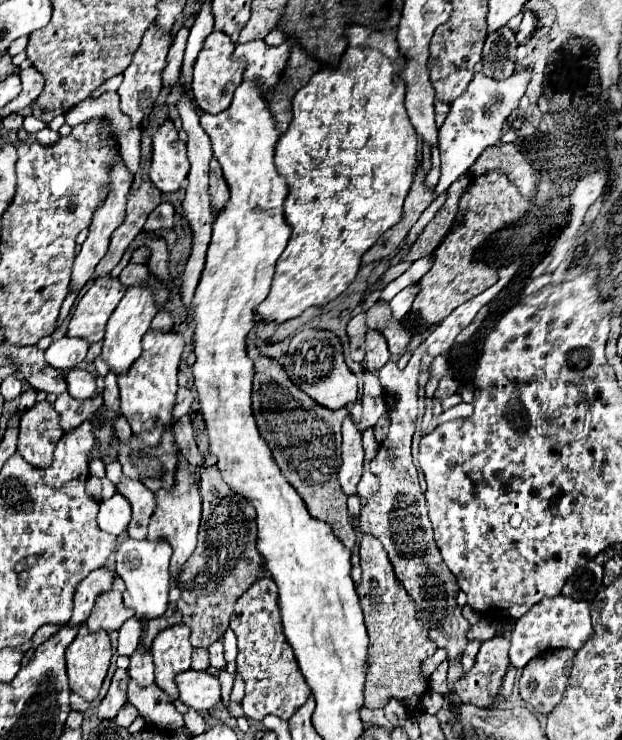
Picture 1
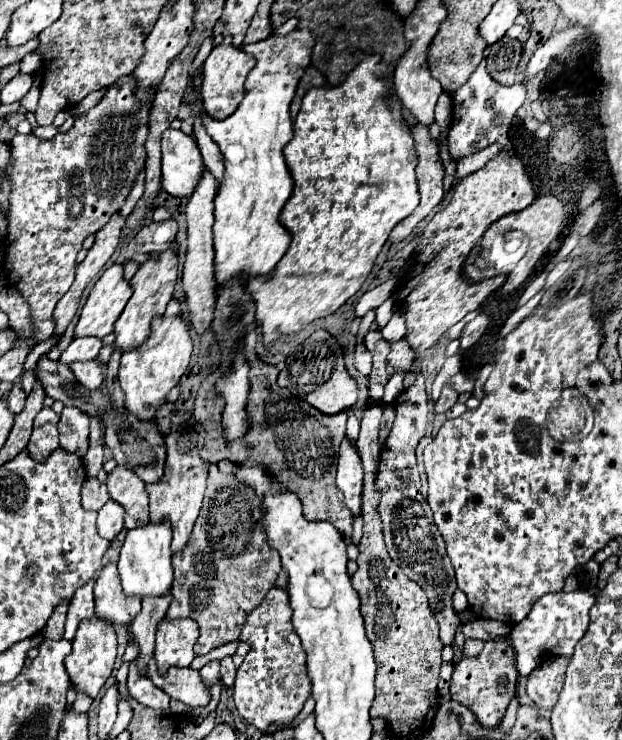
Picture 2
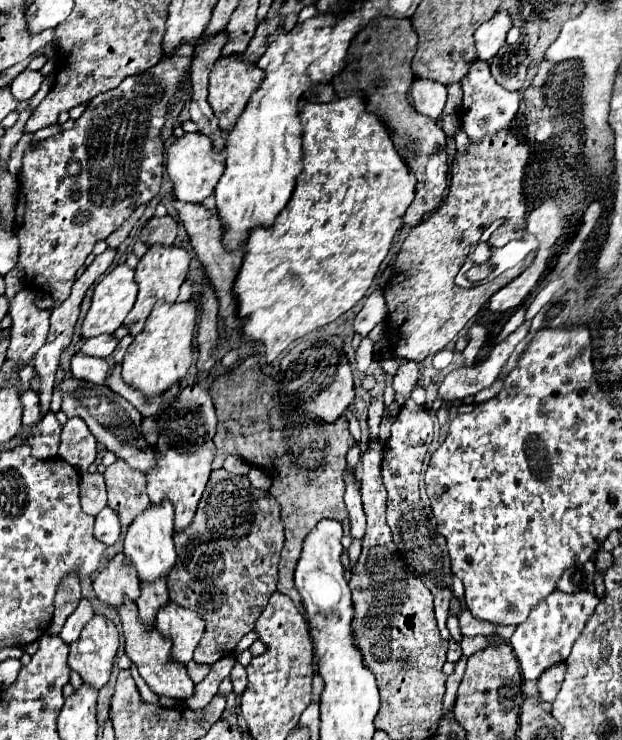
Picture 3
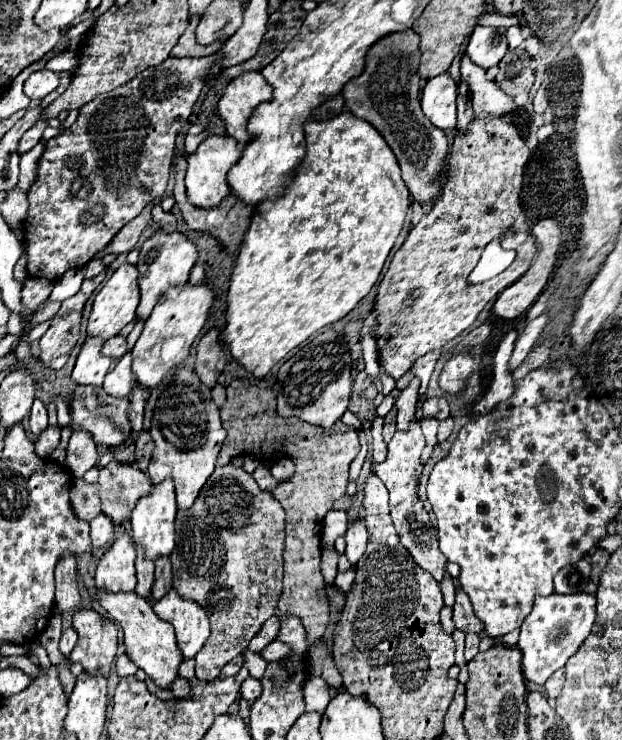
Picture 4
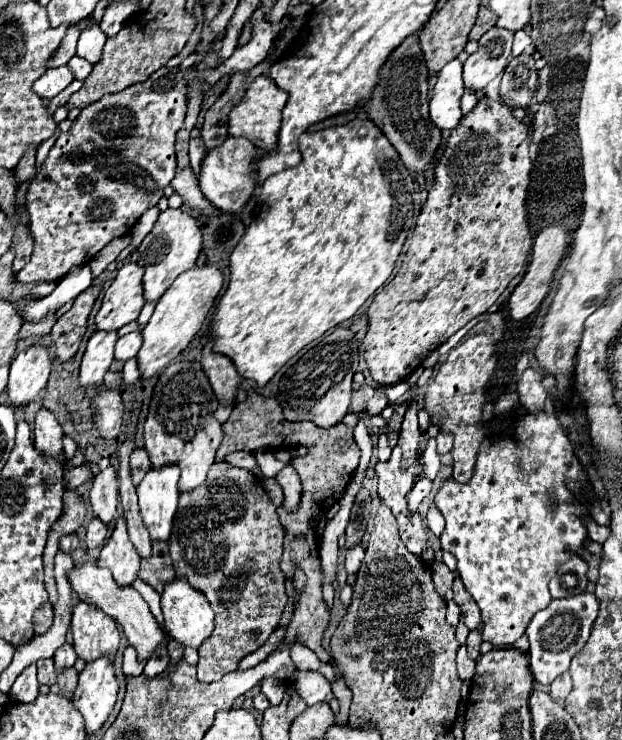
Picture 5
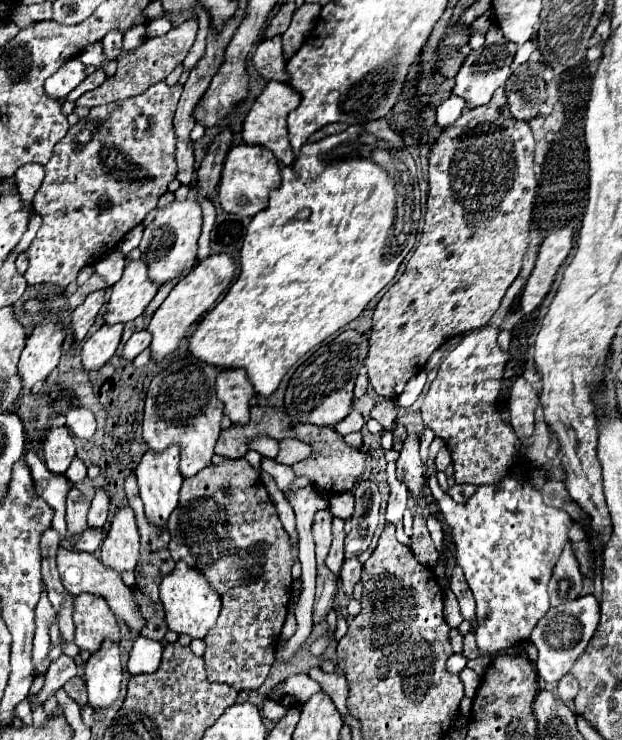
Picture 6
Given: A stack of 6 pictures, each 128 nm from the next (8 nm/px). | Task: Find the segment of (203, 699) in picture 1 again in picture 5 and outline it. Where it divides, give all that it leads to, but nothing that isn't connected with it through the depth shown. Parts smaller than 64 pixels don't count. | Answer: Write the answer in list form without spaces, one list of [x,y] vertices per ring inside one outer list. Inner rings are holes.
[[[96,564],[76,566],[74,570],[68,572],[68,578],[70,578],[70,584],[72,584],[74,592],[78,594],[78,598],[82,602],[94,604],[96,608],[104,610],[108,616],[112,616],[124,628],[124,634],[128,638],[128,644],[136,648],[138,660],[146,662],[146,660],[158,656],[158,648],[164,644],[164,640],[168,640],[168,634],[160,628],[160,624],[152,616],[148,604],[144,602],[144,598],[132,586],[126,586],[126,588],[116,586],[110,570],[100,568]]]

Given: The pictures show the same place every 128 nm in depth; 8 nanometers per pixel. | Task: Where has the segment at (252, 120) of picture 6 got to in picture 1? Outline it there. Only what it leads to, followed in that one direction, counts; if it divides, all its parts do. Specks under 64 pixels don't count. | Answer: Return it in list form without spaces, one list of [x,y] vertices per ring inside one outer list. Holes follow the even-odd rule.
[[[212,32],[206,40],[204,46],[194,62],[194,76],[192,76],[192,94],[196,104],[208,112],[208,114],[218,114],[222,110],[226,110],[232,102],[234,90],[240,86],[242,82],[242,72],[244,72],[244,62],[240,60],[232,60],[230,54],[234,50],[234,42],[224,36],[224,32]]]

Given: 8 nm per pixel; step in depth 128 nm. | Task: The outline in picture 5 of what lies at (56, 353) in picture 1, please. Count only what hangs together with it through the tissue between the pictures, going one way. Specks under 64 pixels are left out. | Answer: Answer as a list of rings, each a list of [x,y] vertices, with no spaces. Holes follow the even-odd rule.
[[[130,332],[122,338],[118,338],[116,346],[114,346],[114,358],[116,360],[130,360],[138,354],[142,346],[142,334],[140,332]]]

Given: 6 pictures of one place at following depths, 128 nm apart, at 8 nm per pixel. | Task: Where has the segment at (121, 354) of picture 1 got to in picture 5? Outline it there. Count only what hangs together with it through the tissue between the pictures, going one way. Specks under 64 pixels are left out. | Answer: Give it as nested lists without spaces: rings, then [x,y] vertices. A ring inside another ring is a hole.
[[[164,210],[152,232],[142,240],[138,246],[138,266],[144,268],[144,298],[148,302],[158,302],[160,296],[166,292],[166,288],[172,284],[172,280],[190,270],[196,264],[196,258],[202,250],[202,234],[200,234],[200,224],[194,216],[182,212],[182,210]]]

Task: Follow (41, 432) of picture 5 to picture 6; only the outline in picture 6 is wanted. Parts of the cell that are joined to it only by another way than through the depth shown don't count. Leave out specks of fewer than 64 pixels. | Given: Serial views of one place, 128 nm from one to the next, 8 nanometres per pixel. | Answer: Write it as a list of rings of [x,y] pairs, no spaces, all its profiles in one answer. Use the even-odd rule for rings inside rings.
[[[66,426],[48,428],[48,436],[44,440],[44,450],[42,450],[42,460],[48,466],[48,470],[54,474],[64,474],[74,454],[76,448]]]

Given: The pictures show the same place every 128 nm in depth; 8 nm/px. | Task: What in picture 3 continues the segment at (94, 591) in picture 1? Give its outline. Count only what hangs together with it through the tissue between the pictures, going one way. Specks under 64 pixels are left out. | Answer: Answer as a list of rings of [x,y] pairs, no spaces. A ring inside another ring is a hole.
[[[80,598],[80,604],[78,608],[68,616],[62,632],[60,632],[60,638],[66,642],[66,644],[72,644],[78,636],[80,636],[80,630],[84,628],[84,624],[94,616],[94,610],[92,610],[92,602],[88,602],[88,598]]]

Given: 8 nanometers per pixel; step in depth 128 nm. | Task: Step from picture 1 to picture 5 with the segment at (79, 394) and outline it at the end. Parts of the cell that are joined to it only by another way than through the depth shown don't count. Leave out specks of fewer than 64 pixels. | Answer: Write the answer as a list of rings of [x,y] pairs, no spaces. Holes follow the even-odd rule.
[[[94,332],[90,336],[78,374],[78,382],[82,386],[102,384],[104,374],[110,370],[110,364],[114,360],[116,340],[118,340],[116,332]]]

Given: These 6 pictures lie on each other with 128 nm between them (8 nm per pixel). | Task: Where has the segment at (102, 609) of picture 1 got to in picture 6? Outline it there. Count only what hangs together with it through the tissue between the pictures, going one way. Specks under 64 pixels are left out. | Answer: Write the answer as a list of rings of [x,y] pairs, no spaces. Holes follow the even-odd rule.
[[[130,506],[114,514],[110,532],[100,546],[100,560],[104,566],[110,566],[118,572],[134,570],[138,564],[140,536],[134,522],[134,512]]]

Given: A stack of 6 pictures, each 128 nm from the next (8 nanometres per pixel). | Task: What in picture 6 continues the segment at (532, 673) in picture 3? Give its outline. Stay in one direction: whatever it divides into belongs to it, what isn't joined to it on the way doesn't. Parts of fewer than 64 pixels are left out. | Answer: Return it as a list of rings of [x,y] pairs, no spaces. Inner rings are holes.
[[[592,594],[578,596],[576,600],[564,602],[560,606],[552,606],[546,612],[546,616],[538,620],[530,636],[530,642],[538,648],[538,662],[536,662],[538,676],[544,682],[558,682],[564,674],[568,674],[574,660],[584,652],[588,640],[596,632],[598,622],[600,622],[600,604]]]

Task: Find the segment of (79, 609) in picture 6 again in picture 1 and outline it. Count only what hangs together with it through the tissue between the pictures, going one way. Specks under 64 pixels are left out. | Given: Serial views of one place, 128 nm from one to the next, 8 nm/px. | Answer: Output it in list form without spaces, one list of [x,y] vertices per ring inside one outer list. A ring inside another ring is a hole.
[[[82,624],[78,636],[66,648],[70,690],[82,696],[86,702],[92,702],[100,692],[110,658],[112,648],[108,634],[104,630],[88,632],[88,628]]]

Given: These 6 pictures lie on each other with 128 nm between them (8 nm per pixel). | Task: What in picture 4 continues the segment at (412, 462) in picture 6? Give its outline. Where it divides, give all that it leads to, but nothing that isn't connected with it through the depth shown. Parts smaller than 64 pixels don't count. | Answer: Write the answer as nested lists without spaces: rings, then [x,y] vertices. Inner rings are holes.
[[[412,378],[410,384],[398,392],[394,406],[398,410],[398,418],[396,418],[396,426],[398,428],[408,428],[408,424],[414,420],[416,416],[416,400],[418,400],[418,388],[420,388],[420,378]]]

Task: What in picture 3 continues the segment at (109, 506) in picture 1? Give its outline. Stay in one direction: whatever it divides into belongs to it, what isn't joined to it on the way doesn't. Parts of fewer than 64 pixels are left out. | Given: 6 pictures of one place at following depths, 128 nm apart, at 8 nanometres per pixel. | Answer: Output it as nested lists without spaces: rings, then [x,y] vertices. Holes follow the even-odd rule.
[[[102,508],[100,514],[96,516],[96,526],[94,526],[94,536],[104,542],[104,544],[114,544],[120,538],[120,518],[112,508]]]

